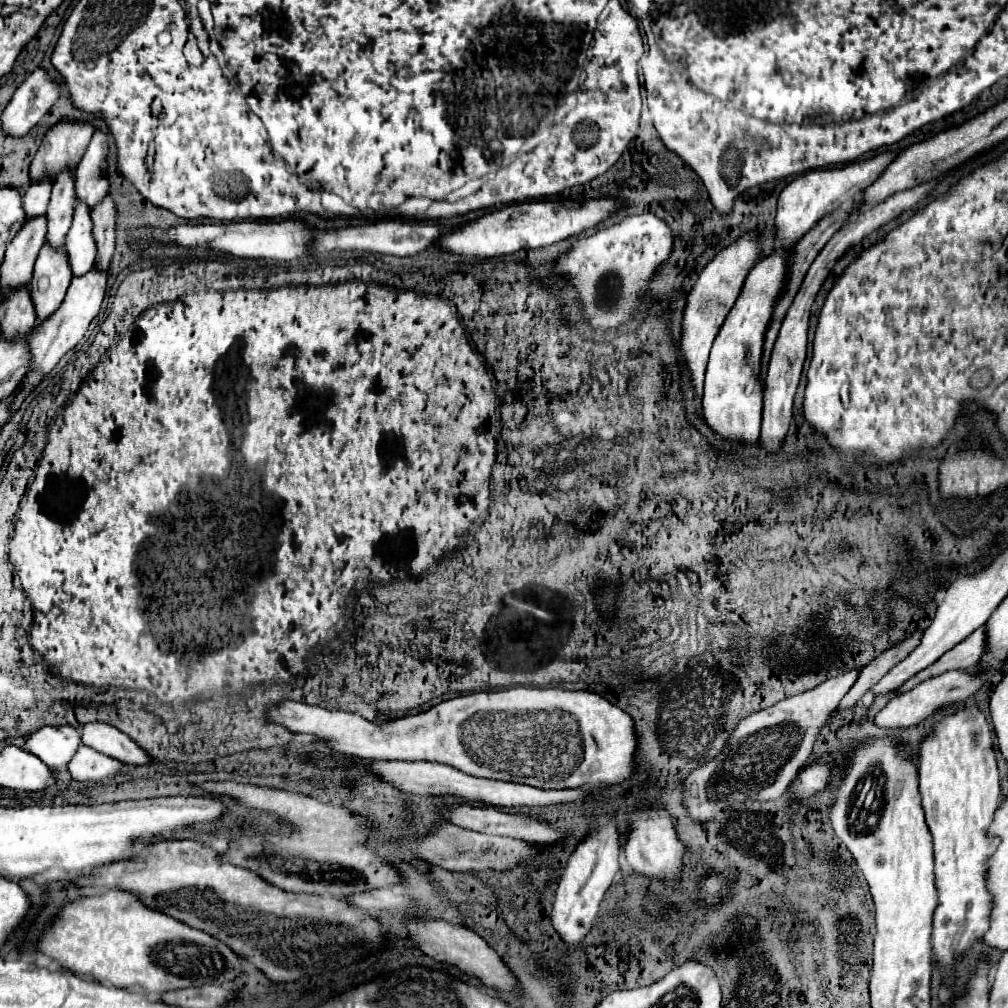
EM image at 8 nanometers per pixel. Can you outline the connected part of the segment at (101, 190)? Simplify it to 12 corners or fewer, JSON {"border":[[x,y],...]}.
{"border":[[96,131],[76,167],[76,195],[94,207],[108,193],[108,139]]}

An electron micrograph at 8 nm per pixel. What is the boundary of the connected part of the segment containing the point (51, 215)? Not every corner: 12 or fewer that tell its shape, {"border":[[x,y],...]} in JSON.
{"border":[[74,169],[52,189],[46,243],[64,247],[74,215]]}

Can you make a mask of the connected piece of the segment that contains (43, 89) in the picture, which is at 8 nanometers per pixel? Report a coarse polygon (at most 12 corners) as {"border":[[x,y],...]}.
{"border":[[42,67],[2,113],[8,135],[26,135],[58,101]]}

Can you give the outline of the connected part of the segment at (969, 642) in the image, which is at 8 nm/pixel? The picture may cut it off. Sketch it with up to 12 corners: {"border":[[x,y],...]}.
{"border":[[986,627],[944,653],[900,691],[912,689],[932,675],[974,667],[986,655]]}

